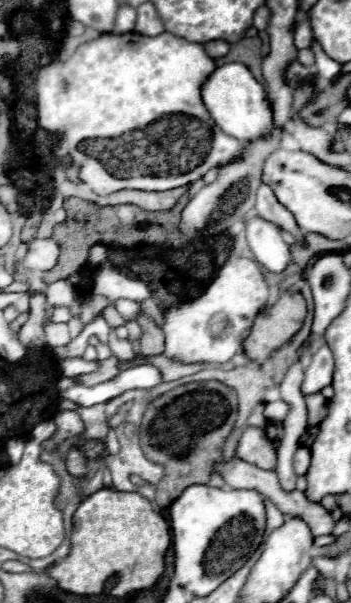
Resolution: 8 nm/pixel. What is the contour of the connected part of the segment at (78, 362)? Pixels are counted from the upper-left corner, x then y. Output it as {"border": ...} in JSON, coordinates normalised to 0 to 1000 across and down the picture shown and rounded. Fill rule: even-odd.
{"border":[[[197,594],[177,597],[171,600],[171,607],[177,620],[197,627],[282,614],[282,604],[276,604],[276,597],[265,597],[265,600],[248,600],[248,597],[236,597],[236,594]]]}

